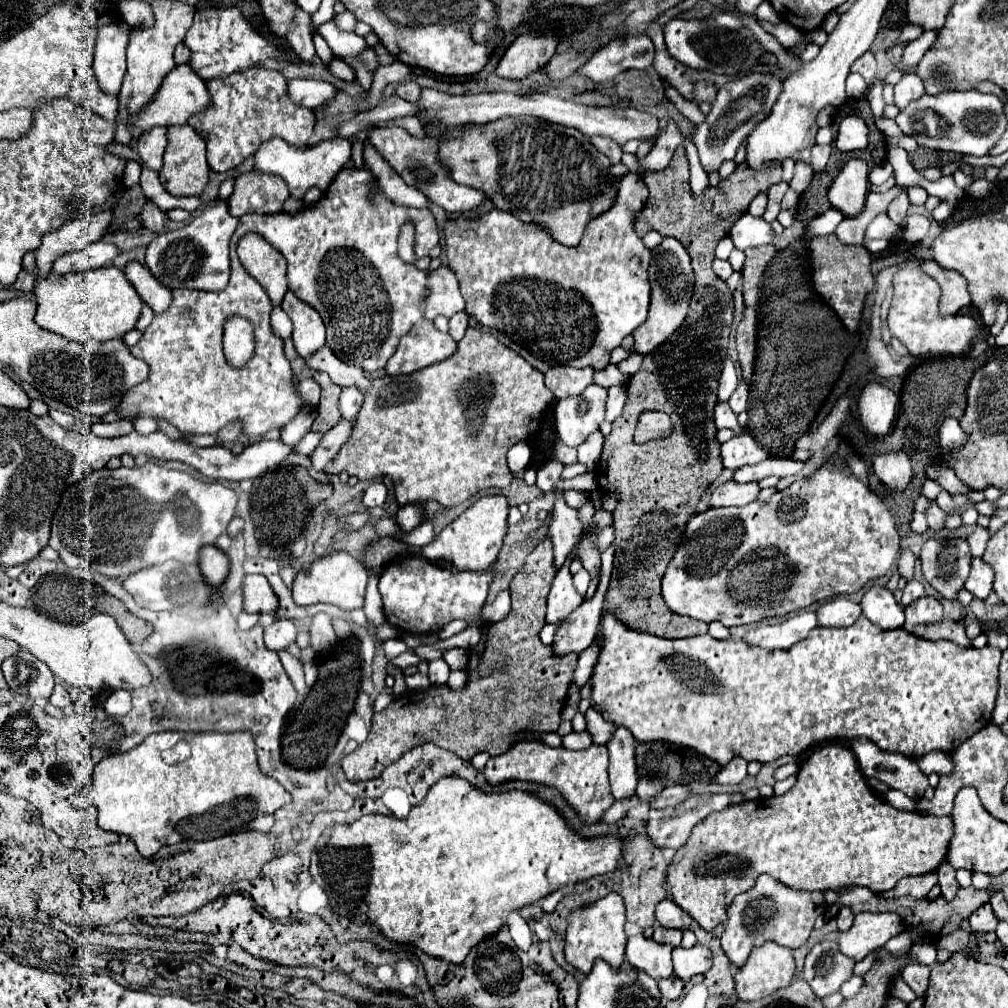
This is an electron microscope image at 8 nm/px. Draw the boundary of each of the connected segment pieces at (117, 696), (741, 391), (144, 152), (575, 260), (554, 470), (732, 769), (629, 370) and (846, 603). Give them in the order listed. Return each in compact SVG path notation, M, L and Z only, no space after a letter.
M117 690L117 692L113 692L113 694L107 698L107 702L105 702L105 712L107 712L109 716L119 716L119 718L123 718L123 716L129 714L129 710L131 710L131 694L129 694L127 690Z
M741 380L739 386L737 386L737 390L735 390L735 394L733 394L731 400L729 400L729 406L731 406L731 410L733 410L735 414L741 414L741 412L747 410L747 394L749 394L747 384Z
M153 126L151 130L143 132L137 140L137 150L141 160L155 172L163 166L163 152L167 148L167 128L165 126Z
M629 172L621 180L615 206L589 224L579 246L563 246L535 224L523 224L503 210L491 210L477 218L457 218L445 224L449 268L455 272L461 294L467 302L465 312L481 326L495 328L515 344L529 350L549 366L571 366L603 370L611 350L637 326L647 320L649 310L649 262L651 250L633 230L633 214L645 206L647 186L641 174Z
M555 460L541 466L537 470L537 488L543 492L553 492L555 484L561 480L561 472L563 472L563 464Z
M737 756L727 766L721 768L721 772L717 774L715 780L719 784L741 784L745 780L745 776L747 776L747 762L741 756Z
M633 352L633 354L631 354L627 360L619 362L617 366L621 368L621 372L625 372L625 374L633 376L633 374L639 370L639 366L641 366L641 360L643 360L643 356L641 356L641 354L637 354L637 352Z
M835 598L817 610L819 624L829 628L851 626L859 616L861 616L861 606L847 598Z

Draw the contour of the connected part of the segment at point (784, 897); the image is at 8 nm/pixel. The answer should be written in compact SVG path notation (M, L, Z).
M763 874L759 876L751 890L739 894L729 906L727 910L729 922L721 936L723 952L727 954L729 962L735 968L741 968L747 962L751 950L755 946L761 946L763 942L777 942L779 946L785 946L789 950L801 948L807 942L815 920L821 916L823 904L825 904L823 892L793 890L777 882L775 878Z

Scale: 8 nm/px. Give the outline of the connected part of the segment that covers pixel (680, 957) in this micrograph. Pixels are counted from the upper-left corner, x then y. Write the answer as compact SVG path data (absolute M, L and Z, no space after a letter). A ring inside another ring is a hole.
M697 944L693 948L675 948L673 950L675 976L687 982L697 974L705 974L711 968L711 950Z

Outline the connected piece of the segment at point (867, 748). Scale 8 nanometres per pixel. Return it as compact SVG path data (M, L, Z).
M855 738L851 742L851 748L865 776L877 778L891 790L901 790L913 800L923 798L929 782L915 760L903 754L879 750L869 738Z

